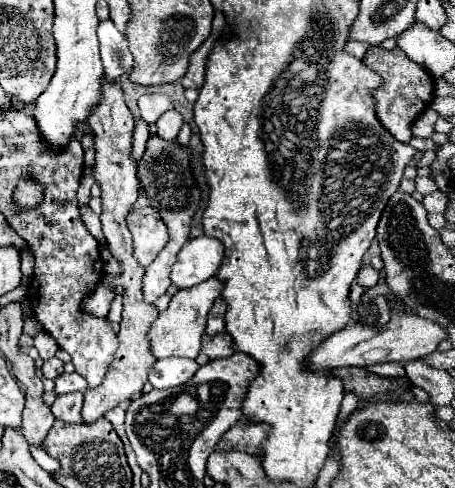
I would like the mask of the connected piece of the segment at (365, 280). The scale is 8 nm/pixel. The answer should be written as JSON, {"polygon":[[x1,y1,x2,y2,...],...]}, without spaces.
{"polygon":[[371,264,364,265,363,268,361,267,357,276,358,283,368,289,374,287,379,279,379,272]]}

